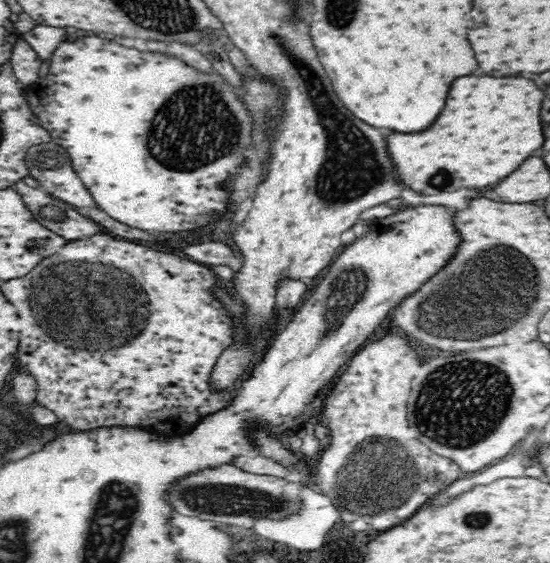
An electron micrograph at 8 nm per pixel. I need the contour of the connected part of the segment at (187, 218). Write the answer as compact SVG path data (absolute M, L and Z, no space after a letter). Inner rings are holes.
M75 36L71 40L64 40L52 53L48 74L38 79L35 84L28 84L26 92L34 116L38 117L42 127L50 133L51 140L64 147L68 156L72 158L74 170L86 185L86 189L92 193L95 204L110 214L110 217L148 232L194 232L218 224L220 216L228 212L228 204L232 202L230 182L234 180L232 176L238 176L246 164L246 154L254 142L254 120L246 108L246 102L242 102L234 86L218 71L198 70L176 56L164 52L142 52L136 48L126 48L108 38Z

